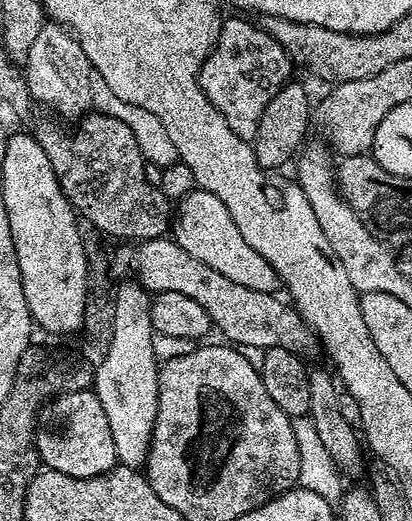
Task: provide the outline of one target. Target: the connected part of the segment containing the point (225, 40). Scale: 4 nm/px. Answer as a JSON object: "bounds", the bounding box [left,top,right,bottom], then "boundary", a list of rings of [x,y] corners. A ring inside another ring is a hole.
{"bounds":[198,18,292,140],"boundary":[[[227,18],[220,29],[218,44],[198,74],[198,84],[206,99],[228,121],[232,133],[241,139],[253,140],[260,113],[268,101],[291,78],[292,64],[288,53],[257,22]]]}

